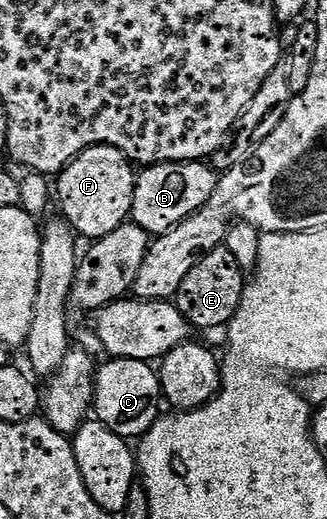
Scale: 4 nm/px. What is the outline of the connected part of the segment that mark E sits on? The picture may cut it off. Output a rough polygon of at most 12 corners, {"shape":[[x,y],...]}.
{"shape":[[214,248],[175,295],[192,329],[226,329],[245,269]]}

